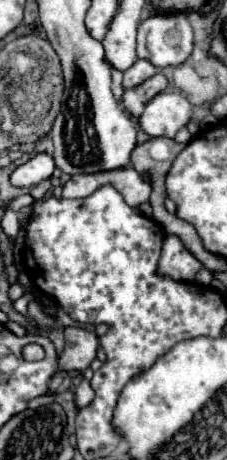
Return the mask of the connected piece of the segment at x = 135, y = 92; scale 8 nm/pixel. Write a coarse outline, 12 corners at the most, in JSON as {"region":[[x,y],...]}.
{"region":[[163,74],[125,90],[121,106],[139,118],[145,104],[167,88]]}

